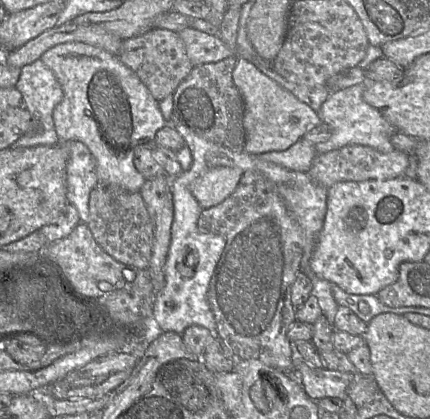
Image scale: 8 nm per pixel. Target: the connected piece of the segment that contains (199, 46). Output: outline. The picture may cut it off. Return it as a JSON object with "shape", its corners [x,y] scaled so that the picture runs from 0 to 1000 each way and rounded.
{"shape":[[[444,64],[412,79],[426,98],[433,129],[451,160],[547,134],[507,84],[491,84]]]}

